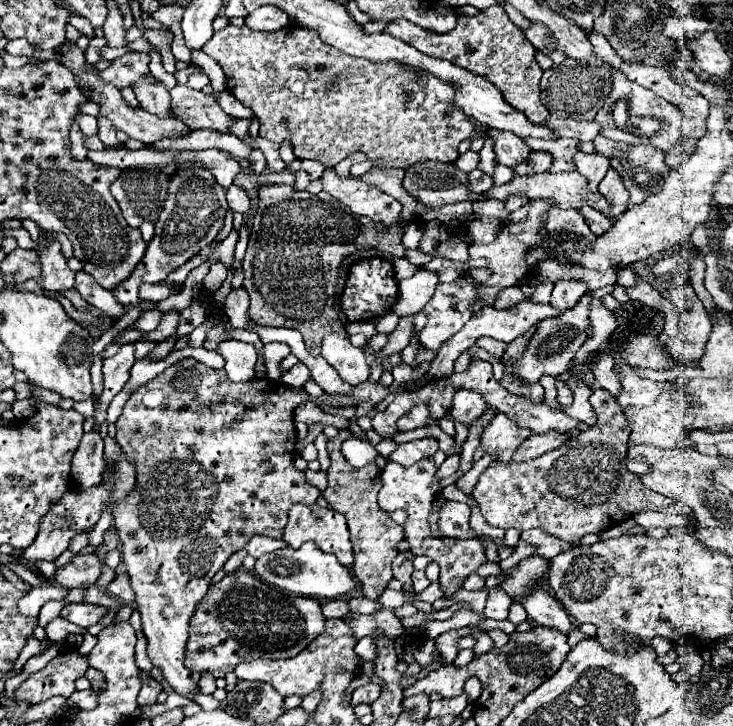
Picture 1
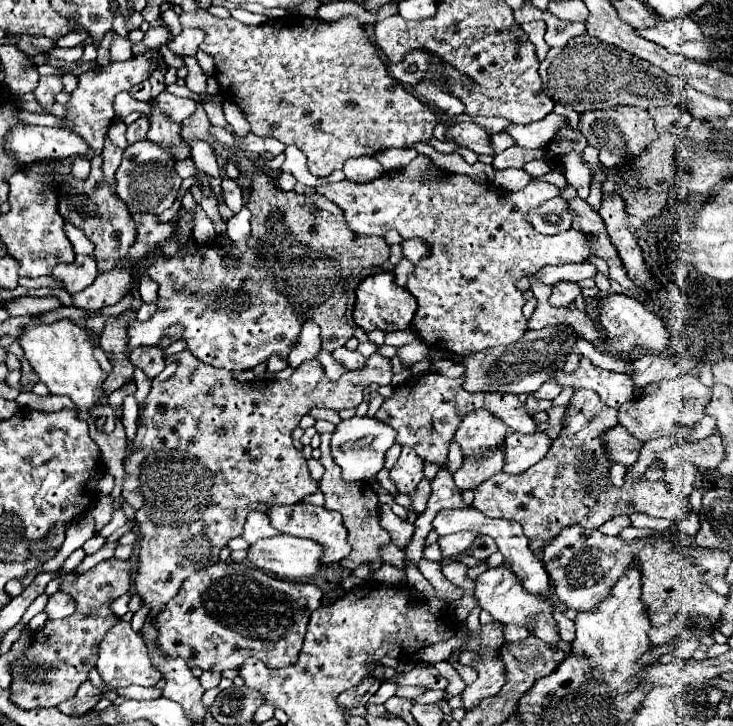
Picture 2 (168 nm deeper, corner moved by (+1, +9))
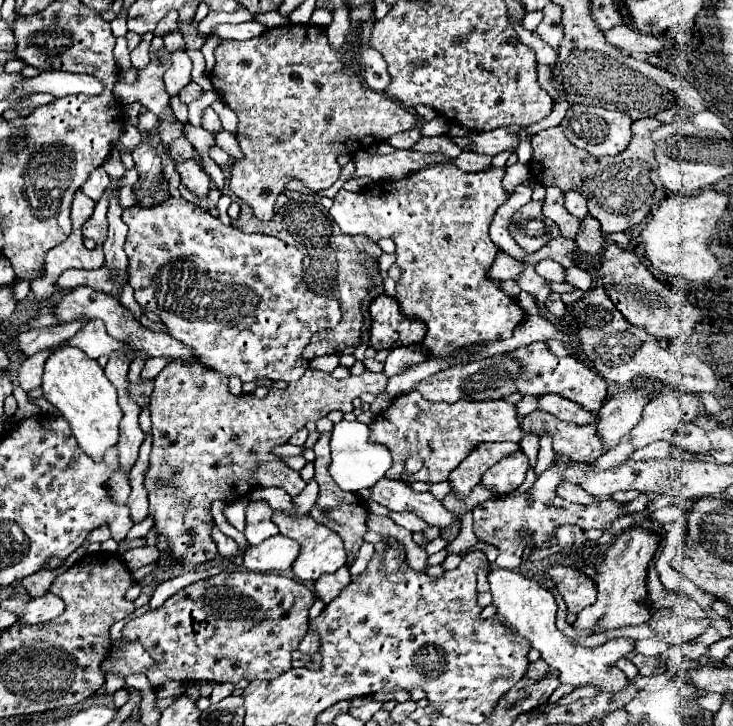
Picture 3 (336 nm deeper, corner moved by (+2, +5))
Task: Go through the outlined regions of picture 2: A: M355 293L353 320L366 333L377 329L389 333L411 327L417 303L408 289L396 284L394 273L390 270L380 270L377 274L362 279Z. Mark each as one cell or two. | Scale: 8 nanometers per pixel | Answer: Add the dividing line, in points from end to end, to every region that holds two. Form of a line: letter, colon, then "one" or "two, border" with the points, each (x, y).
A: one

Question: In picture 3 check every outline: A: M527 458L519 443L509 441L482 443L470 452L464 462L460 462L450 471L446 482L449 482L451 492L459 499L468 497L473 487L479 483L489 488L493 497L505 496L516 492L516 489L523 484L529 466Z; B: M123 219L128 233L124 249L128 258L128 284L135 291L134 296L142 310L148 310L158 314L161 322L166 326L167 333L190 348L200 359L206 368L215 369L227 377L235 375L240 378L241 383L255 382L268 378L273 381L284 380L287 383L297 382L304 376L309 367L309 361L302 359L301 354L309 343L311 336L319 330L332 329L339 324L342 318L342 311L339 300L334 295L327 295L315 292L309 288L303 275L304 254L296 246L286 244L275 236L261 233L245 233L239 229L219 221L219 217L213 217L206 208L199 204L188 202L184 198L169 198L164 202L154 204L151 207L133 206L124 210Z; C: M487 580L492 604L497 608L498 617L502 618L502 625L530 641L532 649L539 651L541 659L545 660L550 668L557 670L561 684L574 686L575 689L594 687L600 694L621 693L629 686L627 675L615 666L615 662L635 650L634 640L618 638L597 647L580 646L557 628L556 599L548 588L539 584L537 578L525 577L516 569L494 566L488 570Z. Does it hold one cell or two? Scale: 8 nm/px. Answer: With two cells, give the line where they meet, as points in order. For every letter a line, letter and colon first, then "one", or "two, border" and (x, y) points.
A: two, border (521, 451), (518, 450), (502, 457), (482, 475), (480, 482)
B: one
C: one

